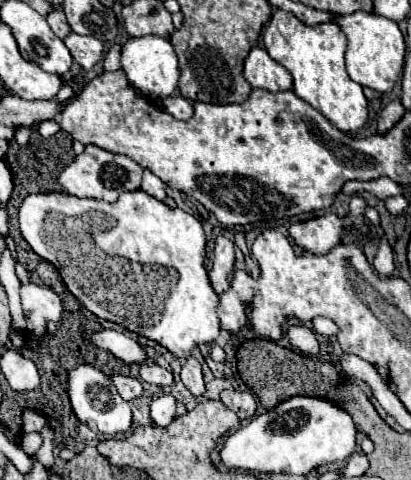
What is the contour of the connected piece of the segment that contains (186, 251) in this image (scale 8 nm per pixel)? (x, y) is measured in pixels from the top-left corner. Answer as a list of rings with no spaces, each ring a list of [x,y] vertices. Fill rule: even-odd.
[[[143,190],[123,192],[115,204],[77,198],[65,192],[41,192],[29,194],[23,200],[19,208],[19,230],[27,244],[59,270],[71,294],[95,316],[159,342],[177,358],[187,356],[195,344],[211,344],[219,336],[219,296],[211,288],[205,270],[201,222],[191,214],[179,208],[173,210]]]

